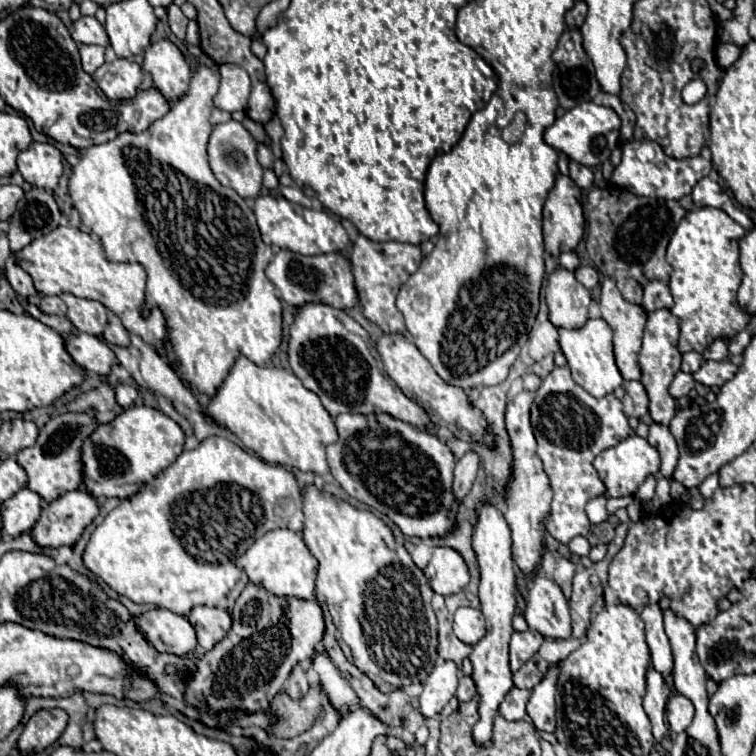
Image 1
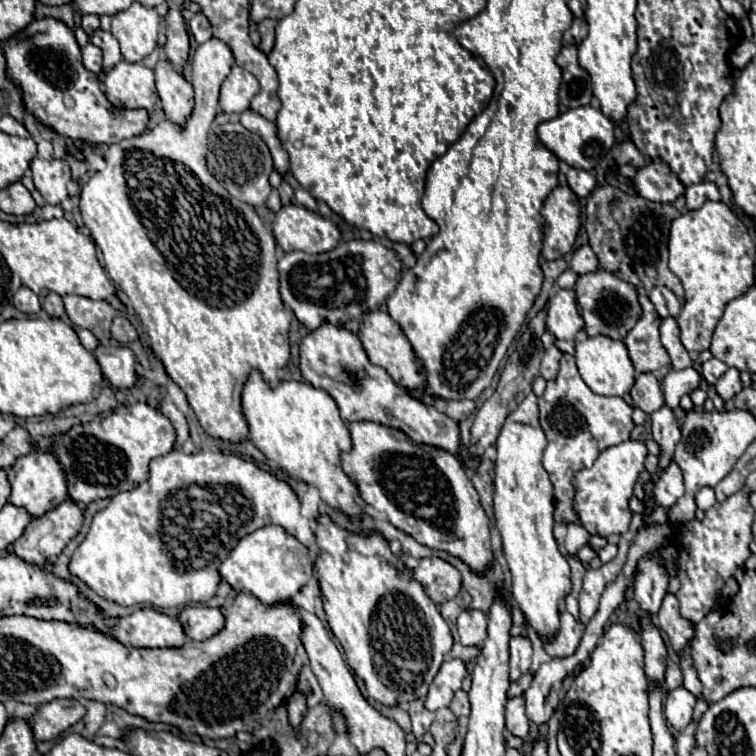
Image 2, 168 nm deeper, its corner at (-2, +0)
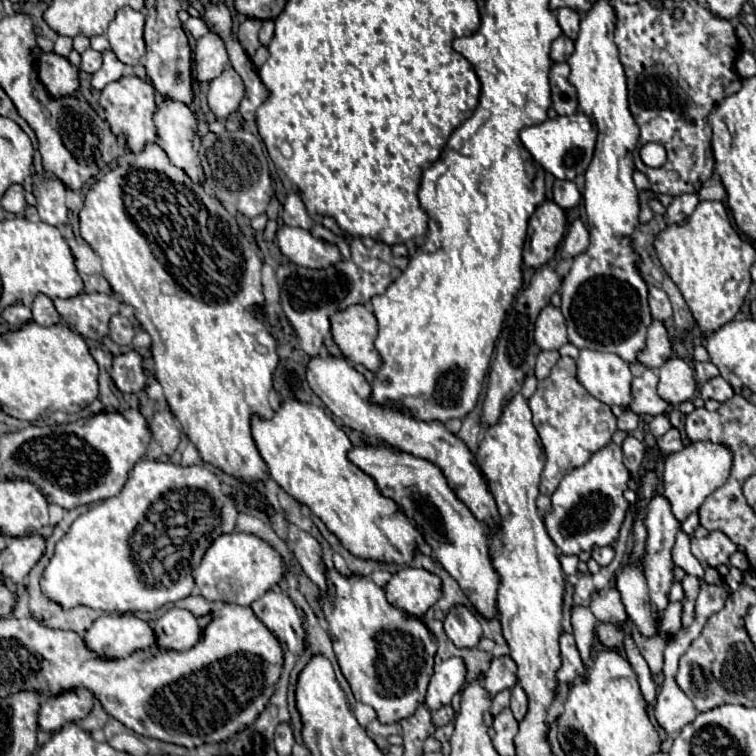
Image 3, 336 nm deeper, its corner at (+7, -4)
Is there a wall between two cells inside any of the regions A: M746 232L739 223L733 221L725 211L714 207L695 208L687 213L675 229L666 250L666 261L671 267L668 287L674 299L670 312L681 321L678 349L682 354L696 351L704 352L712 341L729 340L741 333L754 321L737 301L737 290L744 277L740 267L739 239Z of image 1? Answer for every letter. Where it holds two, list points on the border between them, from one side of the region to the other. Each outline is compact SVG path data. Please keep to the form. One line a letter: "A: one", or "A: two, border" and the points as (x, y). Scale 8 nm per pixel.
A: one

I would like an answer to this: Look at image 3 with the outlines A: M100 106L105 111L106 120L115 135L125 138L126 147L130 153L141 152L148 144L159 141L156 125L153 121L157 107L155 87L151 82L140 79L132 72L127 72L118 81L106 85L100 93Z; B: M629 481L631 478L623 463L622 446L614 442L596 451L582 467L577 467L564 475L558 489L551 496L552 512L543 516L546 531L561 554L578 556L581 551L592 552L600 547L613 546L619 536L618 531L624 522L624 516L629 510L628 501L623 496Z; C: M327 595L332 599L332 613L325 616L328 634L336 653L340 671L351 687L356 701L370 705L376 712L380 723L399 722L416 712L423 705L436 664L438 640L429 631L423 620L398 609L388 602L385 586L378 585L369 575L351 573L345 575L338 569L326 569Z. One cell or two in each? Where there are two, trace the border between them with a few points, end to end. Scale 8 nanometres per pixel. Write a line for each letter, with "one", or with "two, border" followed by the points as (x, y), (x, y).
A: one
B: one
C: one

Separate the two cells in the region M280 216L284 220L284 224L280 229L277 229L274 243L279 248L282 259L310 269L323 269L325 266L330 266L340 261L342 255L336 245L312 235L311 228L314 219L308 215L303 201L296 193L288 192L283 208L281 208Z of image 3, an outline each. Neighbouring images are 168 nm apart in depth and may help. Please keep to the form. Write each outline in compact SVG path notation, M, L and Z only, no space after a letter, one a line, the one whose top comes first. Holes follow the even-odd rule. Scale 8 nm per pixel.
M288 192L286 201L281 208L281 218L284 224L290 227L303 227L311 230L313 218L308 215L306 207L296 193Z
M283 224L280 229L276 231L275 246L279 248L282 254L282 259L292 262L292 264L308 267L310 269L323 269L325 266L330 266L340 261L342 255L336 245L328 243L325 239L314 237L311 230L303 227L290 227L290 225Z

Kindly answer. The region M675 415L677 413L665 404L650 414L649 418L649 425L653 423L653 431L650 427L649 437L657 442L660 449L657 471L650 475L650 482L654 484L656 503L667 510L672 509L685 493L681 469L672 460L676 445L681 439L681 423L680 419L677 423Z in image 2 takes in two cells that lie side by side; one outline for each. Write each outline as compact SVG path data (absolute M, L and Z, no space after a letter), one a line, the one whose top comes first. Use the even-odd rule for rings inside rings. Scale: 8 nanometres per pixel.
M664 405L658 411L650 414L649 425L653 423L653 431L650 427L649 437L659 445L658 467L655 473L650 475L650 482L656 484L664 473L666 466L674 457L674 451L678 441L681 439L680 419L675 419L677 413L668 405Z
M675 460L669 462L659 481L654 484L654 497L658 506L670 510L675 506L677 500L683 497L685 486L681 469L678 469Z

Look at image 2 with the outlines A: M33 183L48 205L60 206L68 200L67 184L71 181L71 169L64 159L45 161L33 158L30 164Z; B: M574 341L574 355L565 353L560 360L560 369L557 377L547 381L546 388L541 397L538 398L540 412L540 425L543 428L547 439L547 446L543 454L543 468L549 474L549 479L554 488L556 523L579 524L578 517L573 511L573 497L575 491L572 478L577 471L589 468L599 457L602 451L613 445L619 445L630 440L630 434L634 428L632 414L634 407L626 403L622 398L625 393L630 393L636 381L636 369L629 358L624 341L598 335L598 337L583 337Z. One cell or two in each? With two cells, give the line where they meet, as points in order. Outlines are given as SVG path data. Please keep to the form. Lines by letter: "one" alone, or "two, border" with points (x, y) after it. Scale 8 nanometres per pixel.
A: one
B: two, border (574, 355), (580, 377), (594, 392), (604, 395), (617, 395), (621, 398)

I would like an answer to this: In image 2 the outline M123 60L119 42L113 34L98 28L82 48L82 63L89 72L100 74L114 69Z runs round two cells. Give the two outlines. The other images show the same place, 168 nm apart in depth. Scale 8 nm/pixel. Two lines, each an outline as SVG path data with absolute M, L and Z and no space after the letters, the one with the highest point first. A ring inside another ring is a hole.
M98 28L90 37L90 43L97 45L103 52L102 72L107 73L123 60L119 42L110 32Z
M87 43L82 48L82 63L89 72L100 74L102 72L103 52L94 43Z

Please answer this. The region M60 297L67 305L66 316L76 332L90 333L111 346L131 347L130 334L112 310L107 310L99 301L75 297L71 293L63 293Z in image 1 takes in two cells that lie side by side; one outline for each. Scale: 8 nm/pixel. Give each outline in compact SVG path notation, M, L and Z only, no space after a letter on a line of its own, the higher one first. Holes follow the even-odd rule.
M63 293L60 297L67 305L66 316L76 327L76 332L90 333L101 339L108 323L107 308L99 301L75 297L71 293Z
M108 310L108 323L106 329L102 333L102 340L111 346L119 346L121 348L130 348L130 334L126 331L125 326L119 317Z

